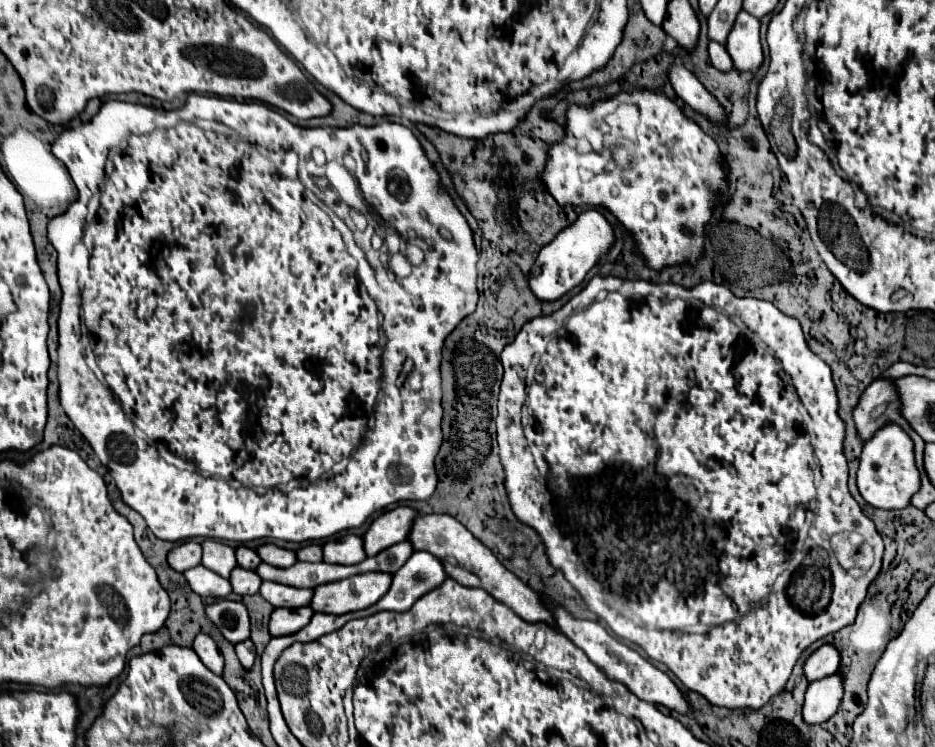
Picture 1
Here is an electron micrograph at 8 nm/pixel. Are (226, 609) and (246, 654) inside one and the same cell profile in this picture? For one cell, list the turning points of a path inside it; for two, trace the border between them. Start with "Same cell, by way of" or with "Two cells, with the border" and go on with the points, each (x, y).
Two cells, with the border (234, 645), (237, 645), (239, 642), (243, 642), (243, 640), (250, 639)

